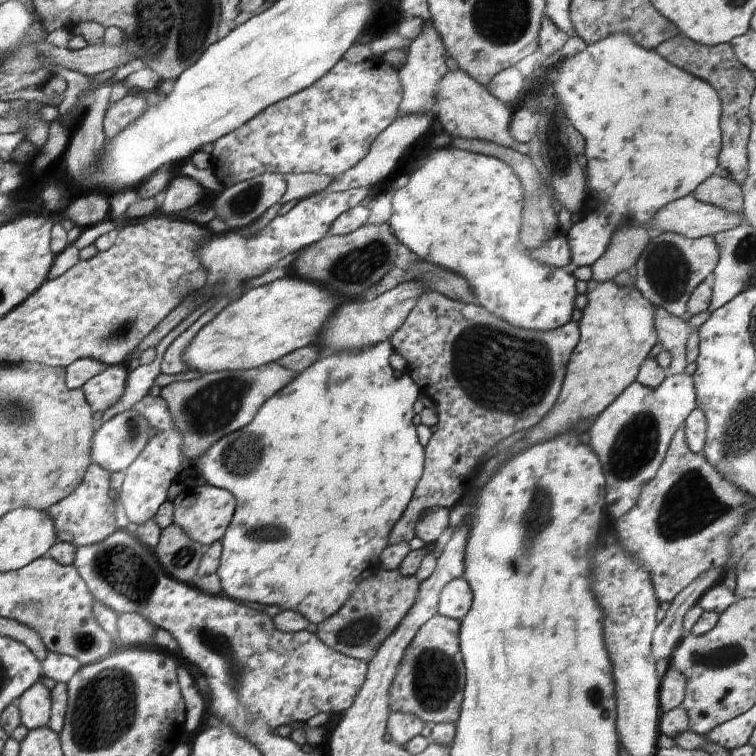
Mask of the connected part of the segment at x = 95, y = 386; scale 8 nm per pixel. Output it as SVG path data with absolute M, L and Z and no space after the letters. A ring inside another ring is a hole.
M123 364L108 366L104 372L86 381L81 389L85 392L93 413L112 408L122 398L127 374L127 368Z

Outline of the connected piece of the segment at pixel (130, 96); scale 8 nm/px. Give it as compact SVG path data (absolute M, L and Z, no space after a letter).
M131 91L120 101L110 104L103 119L103 132L106 140L124 131L130 123L143 114L146 105L146 92Z

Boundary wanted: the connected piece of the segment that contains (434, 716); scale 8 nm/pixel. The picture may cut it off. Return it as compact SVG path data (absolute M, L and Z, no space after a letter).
M436 613L410 642L390 686L390 712L408 712L427 725L452 722L460 716L465 685L465 664L459 646L460 621Z

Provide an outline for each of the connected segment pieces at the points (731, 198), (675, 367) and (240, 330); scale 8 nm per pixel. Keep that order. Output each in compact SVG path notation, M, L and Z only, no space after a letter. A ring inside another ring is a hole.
M713 174L710 178L706 178L702 184L699 184L692 194L694 198L704 204L718 206L718 208L732 212L736 216L744 214L741 185L730 180L730 177Z
M655 306L654 312L654 330L658 342L663 346L664 350L672 354L672 362L665 369L666 376L682 374L687 365L685 344L690 334L689 328L680 317L666 312L660 306Z
M286 276L249 289L195 333L182 360L189 370L204 373L250 370L275 362L296 349L319 343L326 322L336 312L336 297L316 282Z

